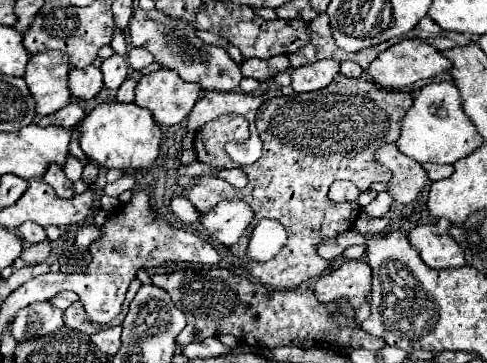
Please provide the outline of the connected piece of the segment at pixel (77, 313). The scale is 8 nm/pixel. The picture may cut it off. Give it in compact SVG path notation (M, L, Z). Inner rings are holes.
M74 303L72 307L68 307L64 311L64 325L70 327L70 329L78 329L78 331L84 331L88 335L94 333L94 329L100 329L100 325L92 323L84 311L84 307L80 303Z

